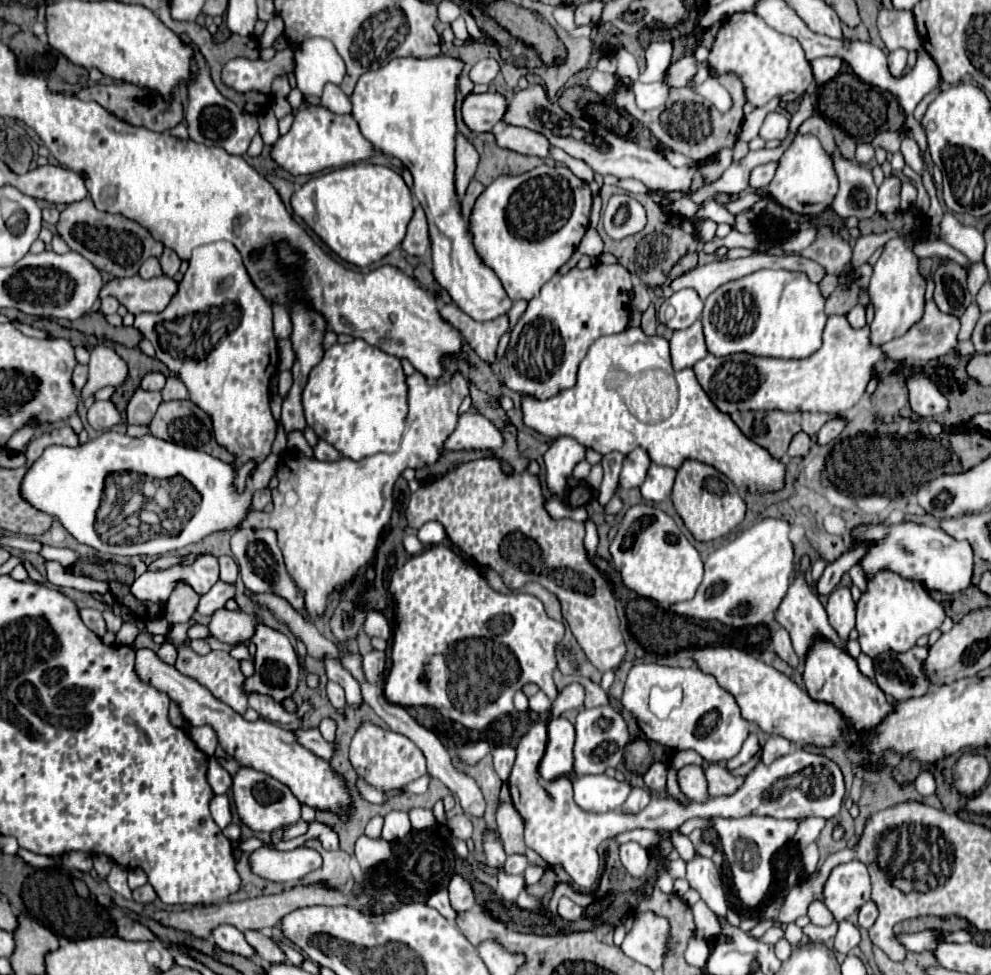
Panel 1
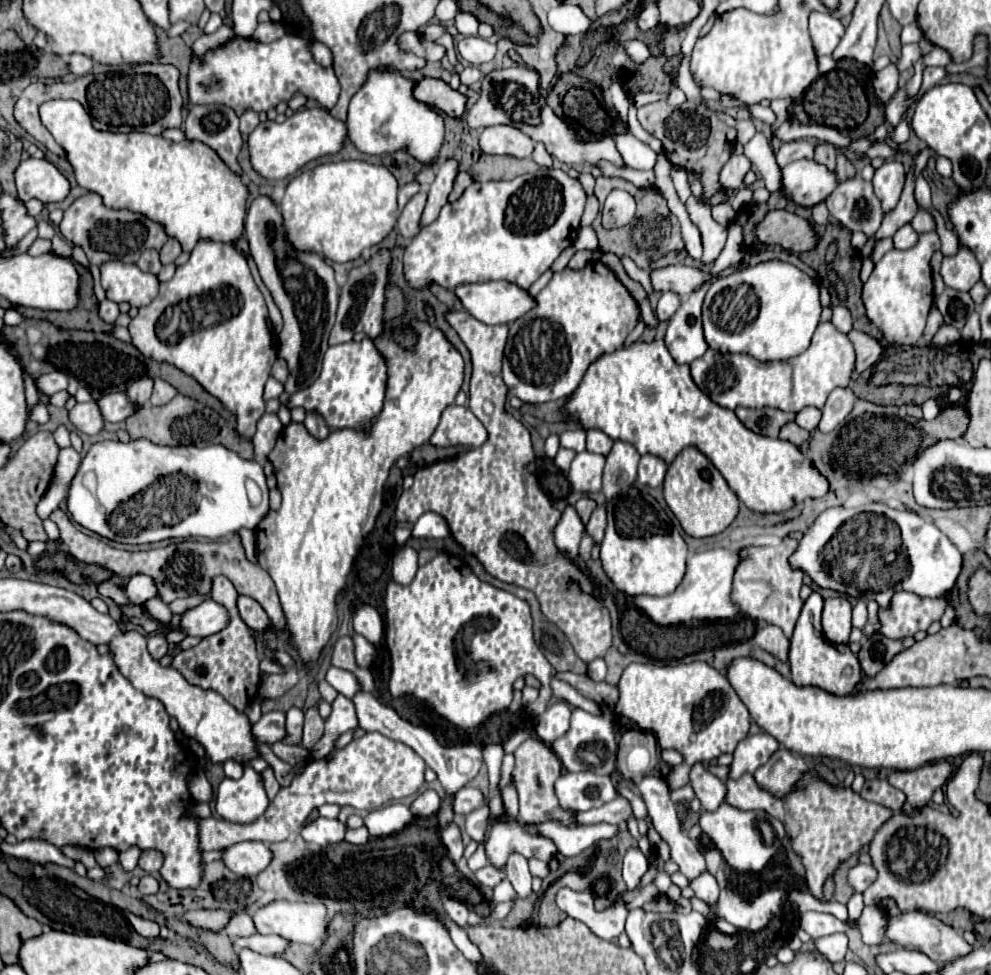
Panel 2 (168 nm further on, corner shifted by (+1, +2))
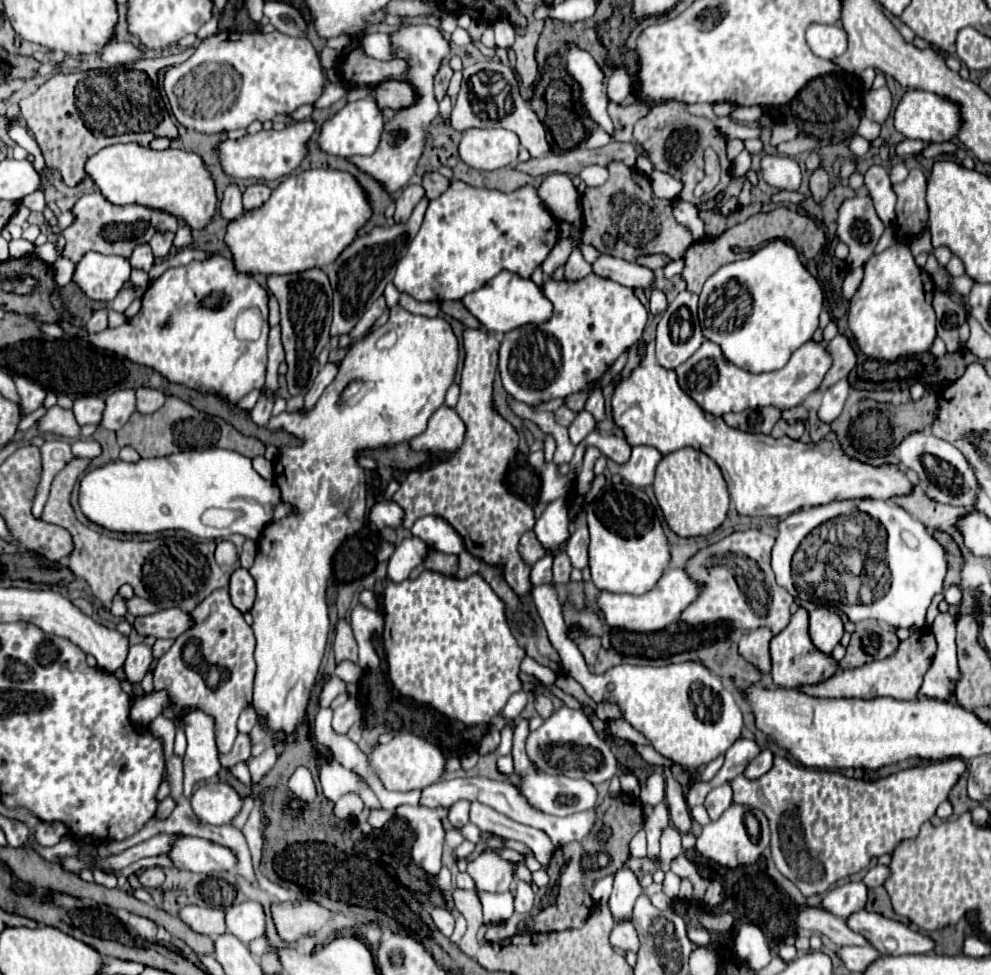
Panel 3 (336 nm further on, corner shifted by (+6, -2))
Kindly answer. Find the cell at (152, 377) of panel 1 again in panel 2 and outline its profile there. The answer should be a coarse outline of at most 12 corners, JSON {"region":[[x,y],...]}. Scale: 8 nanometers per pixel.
{"region":[[152,378],[136,380],[126,390],[136,404],[146,404],[152,396]]}

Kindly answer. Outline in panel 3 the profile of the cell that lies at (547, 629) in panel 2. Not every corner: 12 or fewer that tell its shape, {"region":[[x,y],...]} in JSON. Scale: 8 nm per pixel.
{"region":[[459,554],[457,578],[473,572],[503,600],[507,624],[527,656],[561,674],[533,600],[517,596],[503,568]]}

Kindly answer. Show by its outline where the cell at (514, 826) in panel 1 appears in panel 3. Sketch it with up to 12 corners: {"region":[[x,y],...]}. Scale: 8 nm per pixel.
{"region":[[515,882],[515,912],[529,912],[535,894],[527,882]]}

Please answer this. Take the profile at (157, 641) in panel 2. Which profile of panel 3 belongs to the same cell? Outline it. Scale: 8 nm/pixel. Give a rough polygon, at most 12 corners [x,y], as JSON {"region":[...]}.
{"region":[[131,646],[123,672],[139,684],[153,662],[151,646]]}

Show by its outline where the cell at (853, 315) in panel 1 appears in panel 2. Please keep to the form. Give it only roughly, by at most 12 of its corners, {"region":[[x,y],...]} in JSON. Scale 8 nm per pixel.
{"region":[[834,306],[832,324],[840,332],[852,330],[852,314],[846,306]]}

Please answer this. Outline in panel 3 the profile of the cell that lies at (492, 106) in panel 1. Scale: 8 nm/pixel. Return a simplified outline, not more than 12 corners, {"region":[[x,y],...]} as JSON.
{"region":[[383,80],[373,90],[379,108],[407,108],[417,98],[403,80]]}

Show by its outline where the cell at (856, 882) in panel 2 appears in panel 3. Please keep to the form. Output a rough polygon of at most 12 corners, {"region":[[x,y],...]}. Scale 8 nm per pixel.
{"region":[[875,866],[867,872],[863,882],[867,888],[883,886],[891,876],[889,866]]}

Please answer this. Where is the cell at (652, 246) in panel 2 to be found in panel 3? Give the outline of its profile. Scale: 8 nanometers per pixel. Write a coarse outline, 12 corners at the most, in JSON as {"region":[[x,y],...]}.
{"region":[[619,162],[581,194],[583,242],[679,260],[693,244],[673,202]]}

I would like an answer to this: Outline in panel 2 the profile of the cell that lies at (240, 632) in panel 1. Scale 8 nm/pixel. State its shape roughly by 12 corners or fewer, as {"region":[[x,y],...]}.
{"region":[[214,600],[184,612],[180,630],[212,636],[228,626],[228,610]]}

